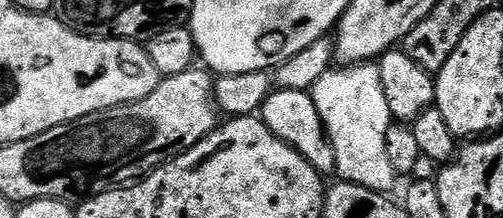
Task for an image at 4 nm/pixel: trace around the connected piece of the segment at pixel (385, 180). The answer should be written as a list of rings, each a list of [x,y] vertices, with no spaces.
[[[361,62],[358,66],[333,68],[318,79],[310,91],[314,100],[314,108],[318,108],[318,116],[328,135],[331,161],[336,161],[336,178],[358,184],[362,188],[370,188],[375,194],[387,195],[398,182],[398,175],[392,171],[390,156],[386,156],[386,132],[394,125],[390,112],[390,104],[386,104],[386,92],[382,88],[382,76],[379,65],[372,62]]]

